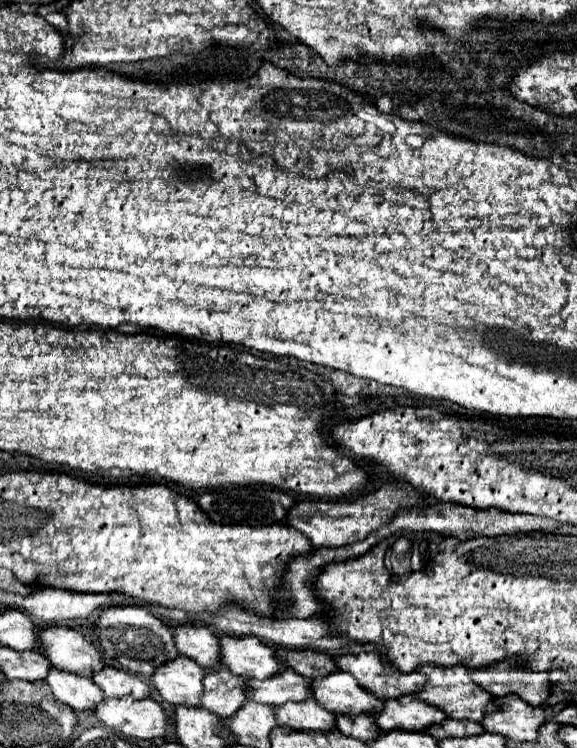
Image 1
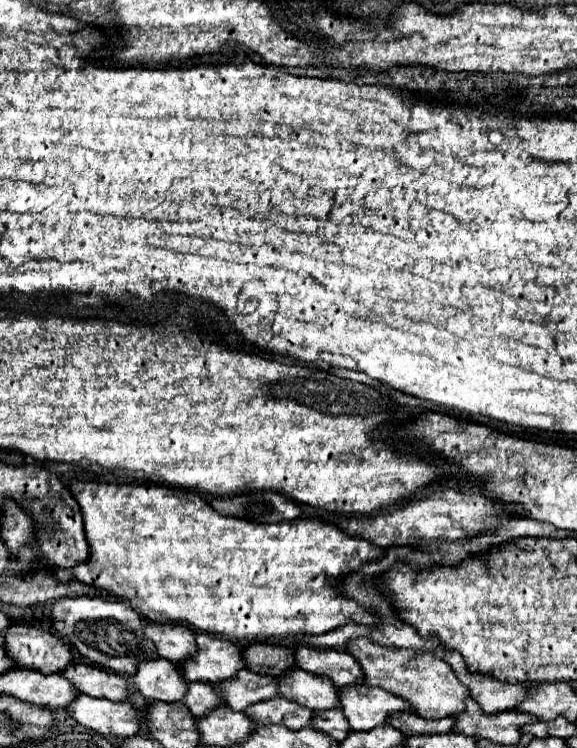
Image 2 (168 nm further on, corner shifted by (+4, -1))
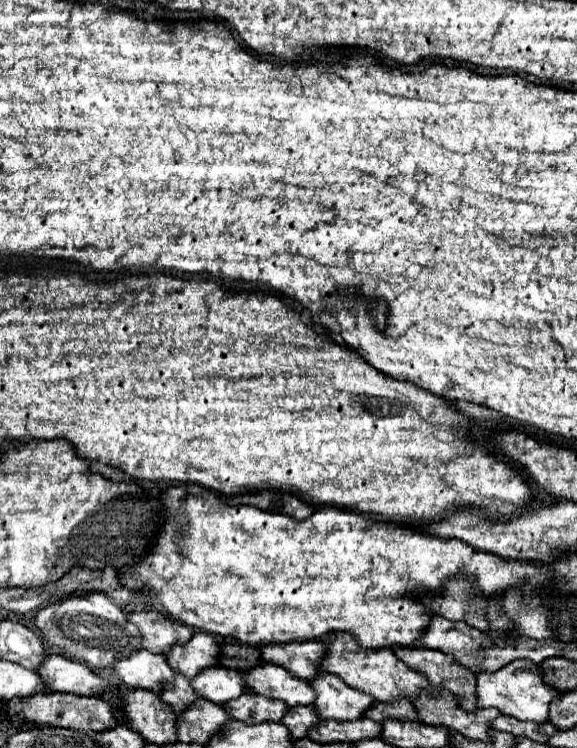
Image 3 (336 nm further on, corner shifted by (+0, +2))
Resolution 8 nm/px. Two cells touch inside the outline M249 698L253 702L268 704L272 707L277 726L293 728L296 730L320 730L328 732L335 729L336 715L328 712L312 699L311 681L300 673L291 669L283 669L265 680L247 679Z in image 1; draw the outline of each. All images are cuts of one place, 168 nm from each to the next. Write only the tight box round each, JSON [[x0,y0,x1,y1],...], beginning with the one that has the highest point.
[[247,669,311,707],[272,698,336,732]]

